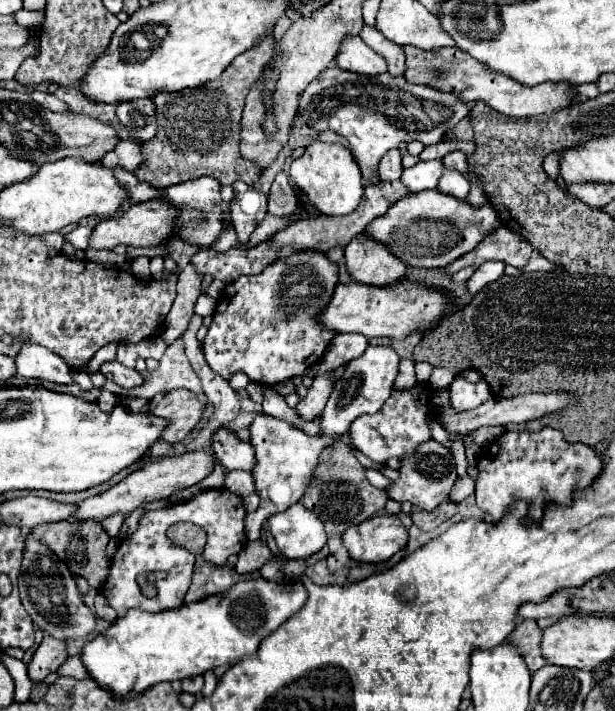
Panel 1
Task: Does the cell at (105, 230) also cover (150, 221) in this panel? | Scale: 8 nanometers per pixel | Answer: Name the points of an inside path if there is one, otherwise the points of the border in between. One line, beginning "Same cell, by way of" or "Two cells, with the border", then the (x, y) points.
Same cell, by way of (142, 228)

